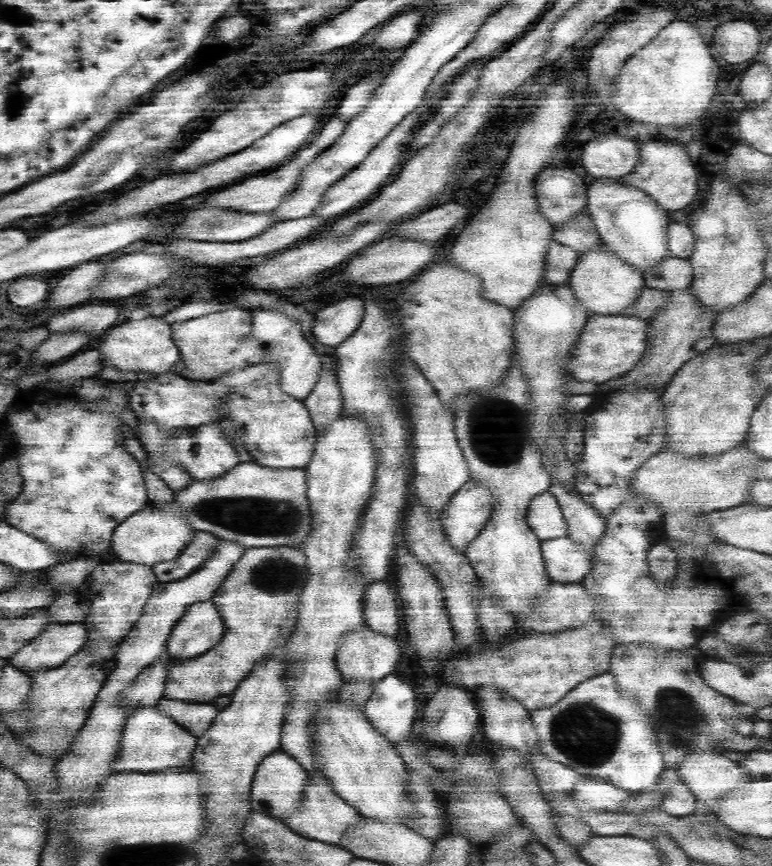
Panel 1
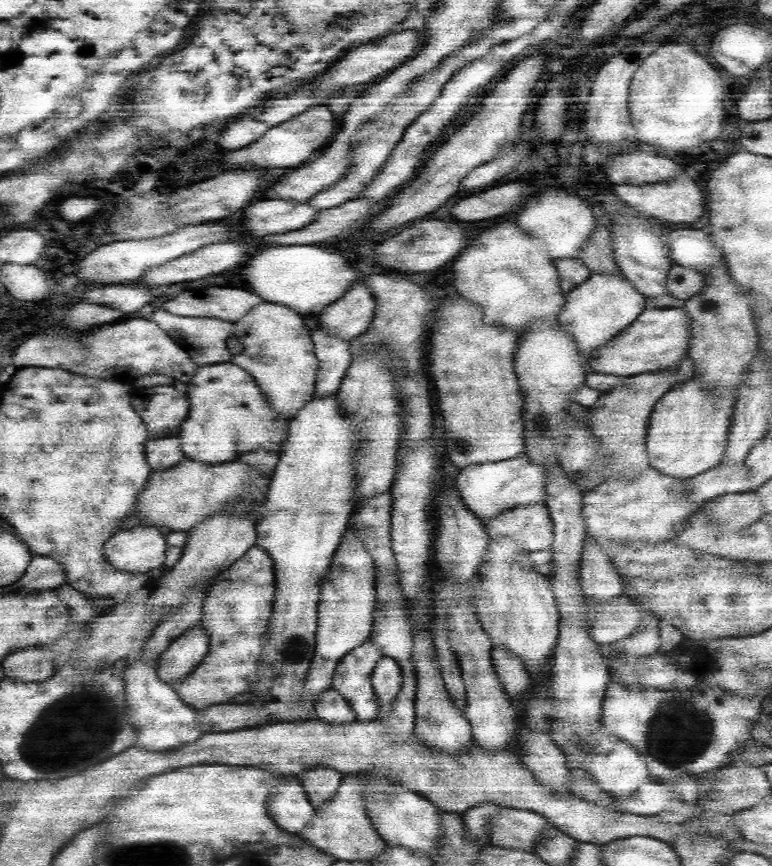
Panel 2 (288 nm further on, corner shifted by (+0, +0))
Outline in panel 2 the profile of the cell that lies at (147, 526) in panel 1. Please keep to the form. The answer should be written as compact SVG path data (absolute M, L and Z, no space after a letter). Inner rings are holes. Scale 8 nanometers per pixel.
M124 528L118 530L108 544L104 544L104 556L108 556L110 566L120 572L144 572L154 574L160 572L164 566L168 554L168 542L166 542L166 530L162 528Z

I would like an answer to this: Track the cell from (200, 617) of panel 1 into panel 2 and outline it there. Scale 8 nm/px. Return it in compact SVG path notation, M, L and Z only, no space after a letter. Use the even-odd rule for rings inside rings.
M194 626L194 628L186 630L160 656L160 660L156 664L156 674L162 682L166 682L168 686L174 688L176 682L184 680L188 674L192 674L200 666L204 654L208 652L208 646L210 646L208 636L202 630L204 630L202 626Z

